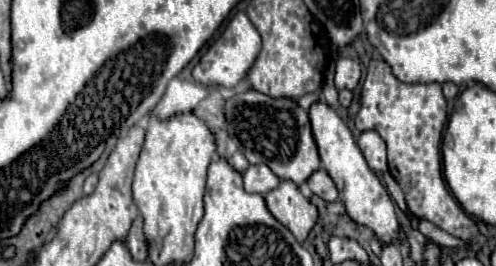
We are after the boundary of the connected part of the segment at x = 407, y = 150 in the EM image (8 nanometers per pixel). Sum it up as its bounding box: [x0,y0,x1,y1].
[356,59,478,239]

